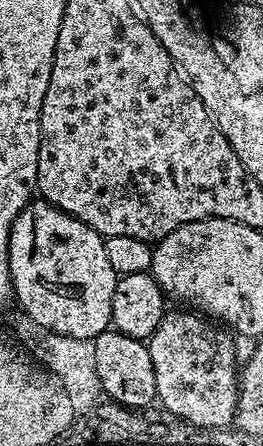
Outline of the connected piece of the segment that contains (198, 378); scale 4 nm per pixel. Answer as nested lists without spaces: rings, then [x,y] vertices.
[[[169,310],[164,314],[158,329],[147,340],[150,361],[154,361],[159,406],[164,406],[167,414],[195,427],[229,426],[236,418],[236,351],[219,326],[191,310],[180,310],[184,311]]]

